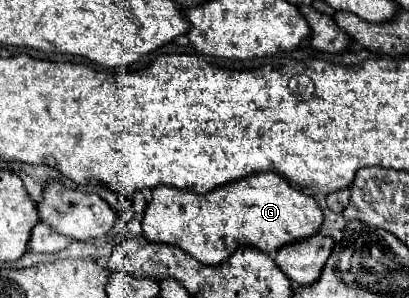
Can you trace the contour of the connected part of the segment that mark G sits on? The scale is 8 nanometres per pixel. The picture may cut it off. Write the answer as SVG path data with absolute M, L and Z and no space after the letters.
M257 173L215 187L205 195L159 185L143 215L143 235L185 249L205 265L219 265L239 247L253 247L275 255L283 245L315 235L323 225L323 211L315 197L299 193L277 173Z

